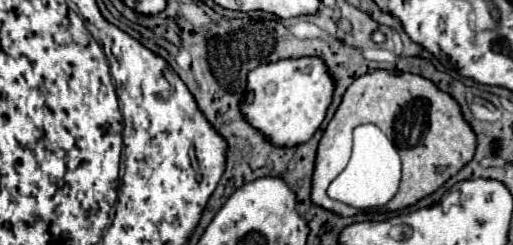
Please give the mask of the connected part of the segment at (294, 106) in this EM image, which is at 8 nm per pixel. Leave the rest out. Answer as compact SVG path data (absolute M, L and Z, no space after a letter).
M298 57L266 63L248 73L248 91L242 113L252 127L262 131L274 145L294 147L306 143L322 125L334 95L334 79L324 59Z

